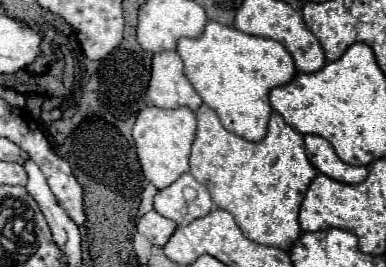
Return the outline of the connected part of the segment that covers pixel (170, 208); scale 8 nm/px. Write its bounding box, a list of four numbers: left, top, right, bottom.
[155,172,211,226]

